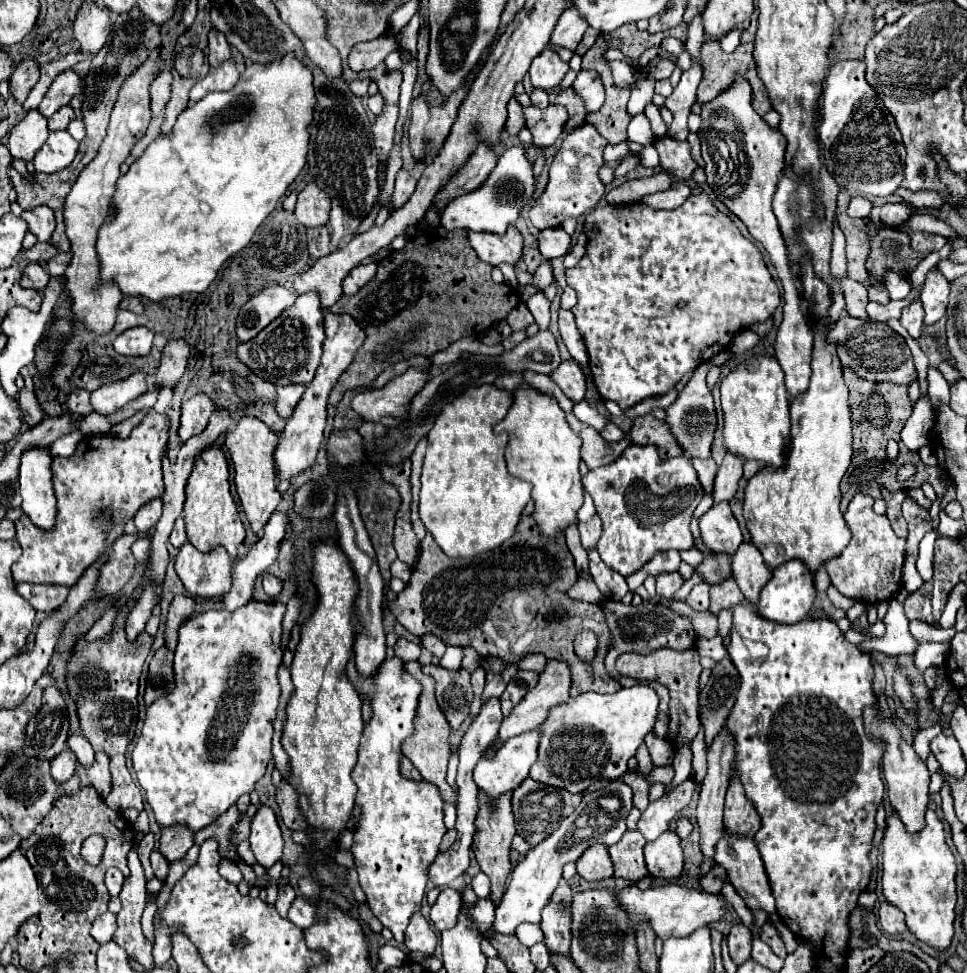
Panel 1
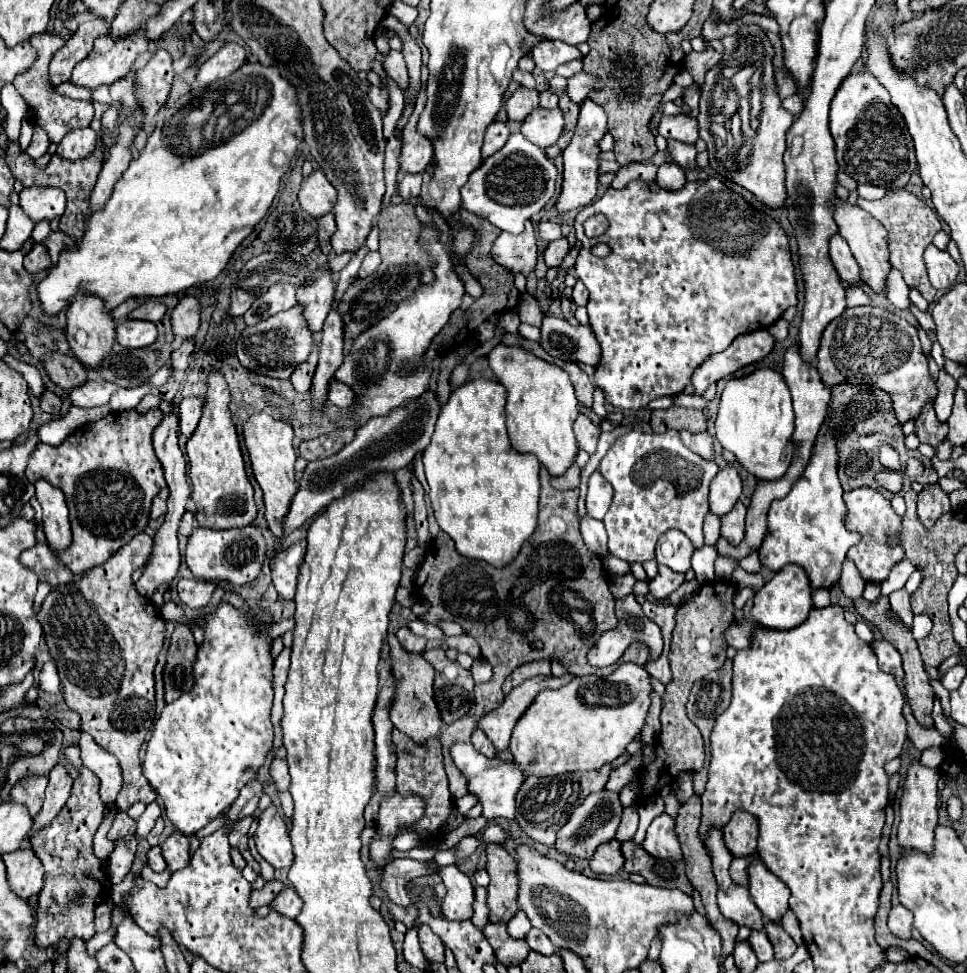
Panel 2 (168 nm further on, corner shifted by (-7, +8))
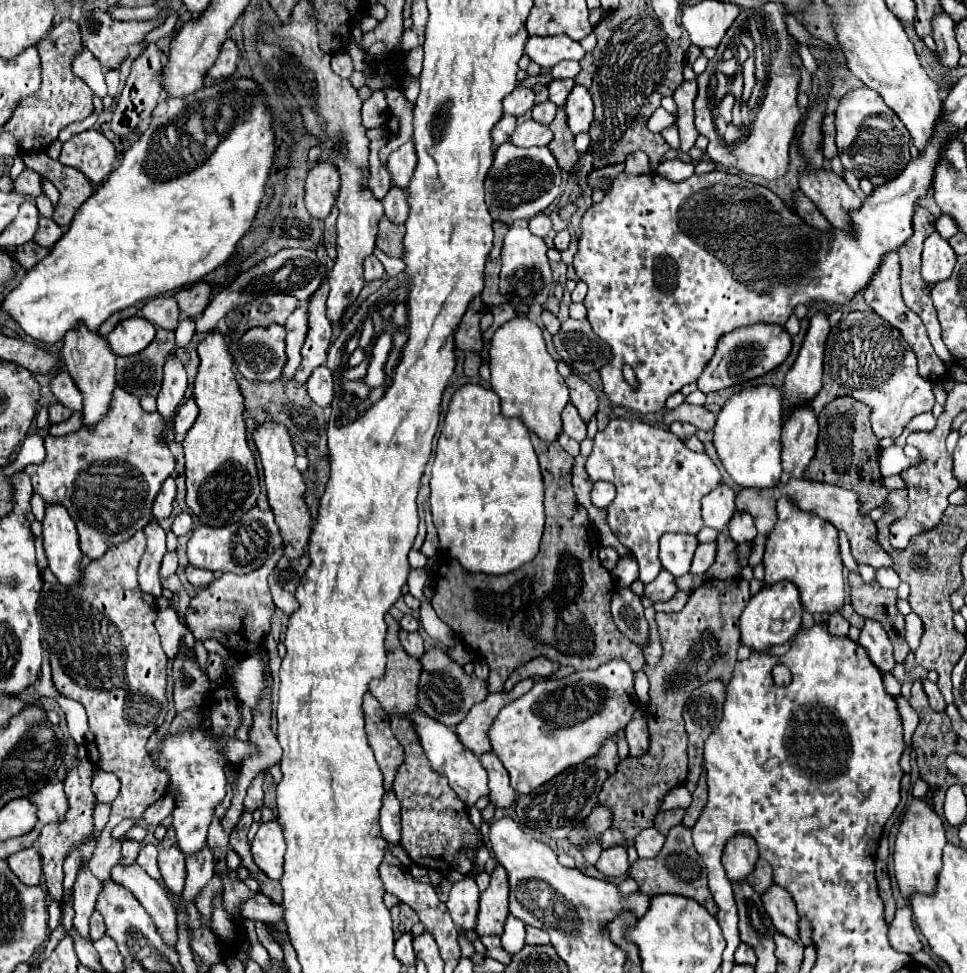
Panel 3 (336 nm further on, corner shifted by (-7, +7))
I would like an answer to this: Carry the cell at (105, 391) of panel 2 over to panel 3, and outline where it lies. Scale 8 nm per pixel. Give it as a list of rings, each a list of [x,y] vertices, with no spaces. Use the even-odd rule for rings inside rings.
[[[61,369],[53,381],[51,381],[51,391],[57,397],[57,401],[73,411],[81,411],[83,409],[83,397],[81,391],[77,389],[77,385],[73,383],[73,379],[69,377],[69,373],[65,373],[65,369]]]

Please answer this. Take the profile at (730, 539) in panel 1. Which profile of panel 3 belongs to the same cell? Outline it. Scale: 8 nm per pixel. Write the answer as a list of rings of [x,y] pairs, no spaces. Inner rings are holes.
[[[735,513],[733,519],[729,521],[729,533],[731,533],[731,539],[739,545],[753,541],[757,537],[753,517],[749,513]]]

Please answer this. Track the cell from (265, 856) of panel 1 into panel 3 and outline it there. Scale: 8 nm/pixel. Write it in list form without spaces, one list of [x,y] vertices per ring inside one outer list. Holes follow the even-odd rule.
[[[273,819],[269,823],[261,823],[259,831],[251,841],[253,861],[267,877],[279,881],[283,875],[283,855],[285,855],[285,839],[279,823]]]

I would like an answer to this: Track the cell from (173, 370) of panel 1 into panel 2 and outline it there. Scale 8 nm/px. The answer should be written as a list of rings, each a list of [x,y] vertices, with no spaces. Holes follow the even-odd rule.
[[[193,296],[181,298],[181,302],[171,312],[171,324],[173,324],[175,338],[181,338],[181,340],[195,338],[195,334],[199,330],[199,310],[201,310],[201,306],[199,306],[197,298],[193,298]]]

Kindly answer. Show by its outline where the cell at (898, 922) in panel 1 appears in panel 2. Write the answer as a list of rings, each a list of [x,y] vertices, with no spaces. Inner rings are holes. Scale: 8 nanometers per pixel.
[[[903,904],[893,906],[889,912],[889,930],[897,938],[911,938],[911,928],[913,928],[913,914]]]

